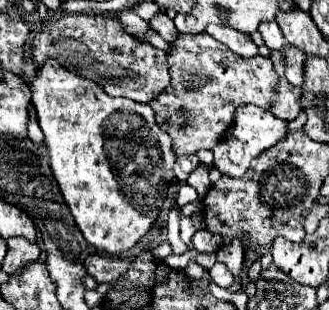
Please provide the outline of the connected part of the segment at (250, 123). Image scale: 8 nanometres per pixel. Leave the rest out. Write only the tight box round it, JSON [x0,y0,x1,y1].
[212,104,266,178]

